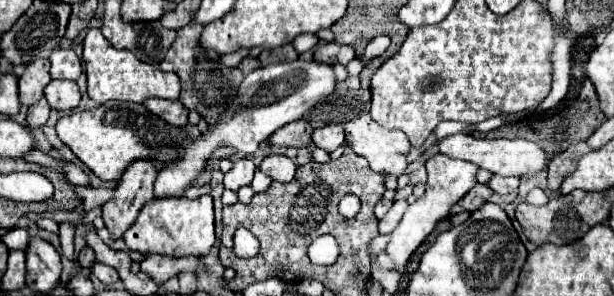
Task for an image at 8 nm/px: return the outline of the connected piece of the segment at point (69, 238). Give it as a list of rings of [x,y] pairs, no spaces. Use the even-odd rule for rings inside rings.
[[[62,223],[59,225],[59,239],[61,249],[68,259],[75,259],[74,239],[75,227],[71,223]]]

